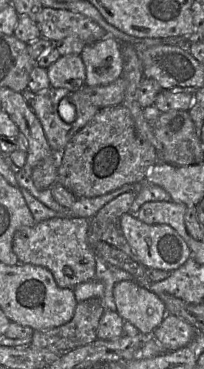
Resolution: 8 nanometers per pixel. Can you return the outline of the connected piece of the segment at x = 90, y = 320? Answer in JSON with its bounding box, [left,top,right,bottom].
[31,299,104,353]

